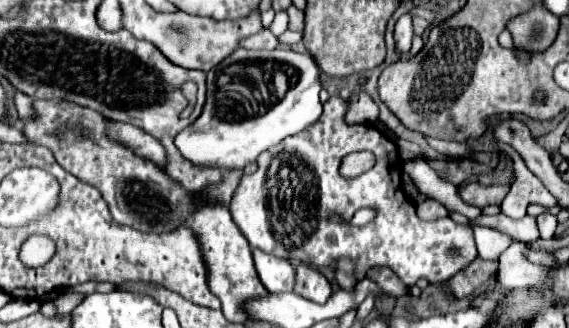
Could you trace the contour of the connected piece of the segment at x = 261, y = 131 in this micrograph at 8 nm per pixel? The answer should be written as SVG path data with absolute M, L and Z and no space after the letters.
M238 48L226 56L218 68L208 72L206 88L202 114L190 128L184 128L174 138L180 154L194 166L244 168L254 162L260 152L286 136L302 132L322 114L318 100L322 88L318 64L310 54L298 54L290 48Z

